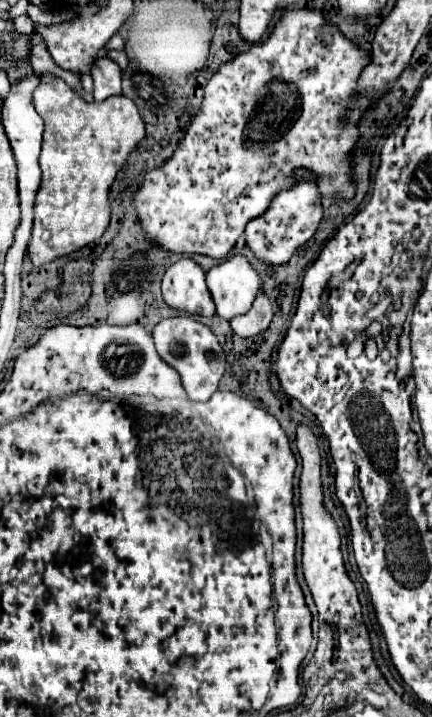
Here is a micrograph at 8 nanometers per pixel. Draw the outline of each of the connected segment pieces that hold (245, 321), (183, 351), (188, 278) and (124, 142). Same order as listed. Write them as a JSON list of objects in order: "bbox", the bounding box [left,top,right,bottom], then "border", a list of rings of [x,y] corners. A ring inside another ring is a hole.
[{"bbox":[230,291,272,339],"border":[[[260,291],[250,307],[248,313],[244,315],[236,315],[230,319],[230,325],[232,325],[232,331],[244,339],[250,339],[250,337],[256,337],[258,333],[266,331],[270,321],[272,321],[272,301],[270,297]]]},{"bbox":[154,317,226,401],"border":[[[172,317],[172,319],[162,319],[154,331],[154,345],[158,355],[180,373],[182,385],[188,393],[190,399],[194,401],[208,401],[214,391],[218,389],[218,383],[226,371],[226,355],[220,347],[220,341],[216,335],[206,327],[204,323],[198,323],[190,317]]]},{"bbox":[162,257,216,317],"border":[[[184,257],[168,267],[162,279],[162,297],[172,309],[178,311],[198,313],[204,317],[216,313],[214,299],[206,285],[206,275],[190,257]]]},{"bbox":[28,75,146,267],"border":[[[42,75],[38,87],[32,91],[32,103],[38,115],[44,119],[44,139],[40,151],[40,169],[42,183],[34,199],[34,229],[28,245],[30,259],[36,267],[54,261],[56,257],[78,251],[92,241],[100,239],[110,223],[110,189],[116,181],[116,175],[124,167],[128,155],[136,151],[140,141],[146,137],[144,121],[138,113],[138,107],[132,99],[108,97],[108,101],[84,101],[78,97],[60,77]]]}]

